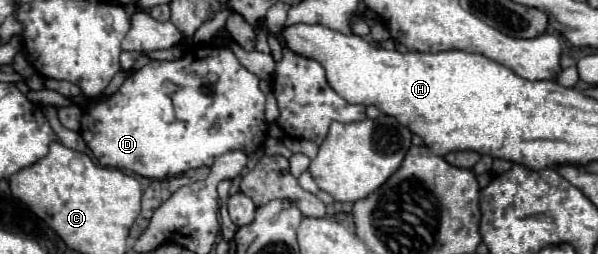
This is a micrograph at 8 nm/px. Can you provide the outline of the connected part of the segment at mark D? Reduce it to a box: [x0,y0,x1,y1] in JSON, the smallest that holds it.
[80,47,268,180]

